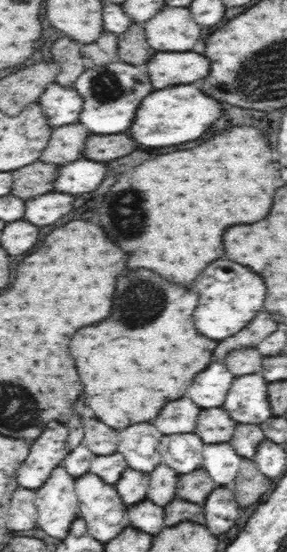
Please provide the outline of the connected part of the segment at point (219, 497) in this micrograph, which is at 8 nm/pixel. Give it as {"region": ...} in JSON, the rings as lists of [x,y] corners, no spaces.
{"region":[[[225,487],[213,489],[205,501],[205,515],[207,515],[205,525],[213,535],[221,535],[229,531],[239,517],[239,507],[233,491]]]}

